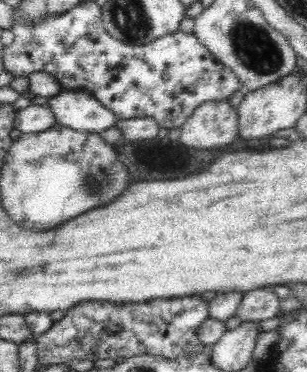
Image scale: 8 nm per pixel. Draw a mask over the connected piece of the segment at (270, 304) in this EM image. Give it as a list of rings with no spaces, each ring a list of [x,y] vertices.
[[[268,288],[247,291],[243,295],[236,315],[243,322],[260,322],[276,317],[279,311],[279,297]]]

